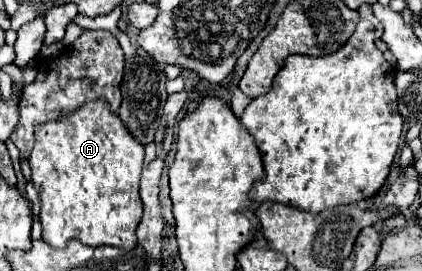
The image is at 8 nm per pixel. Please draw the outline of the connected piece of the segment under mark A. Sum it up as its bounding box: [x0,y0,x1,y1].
[31,99,143,251]

